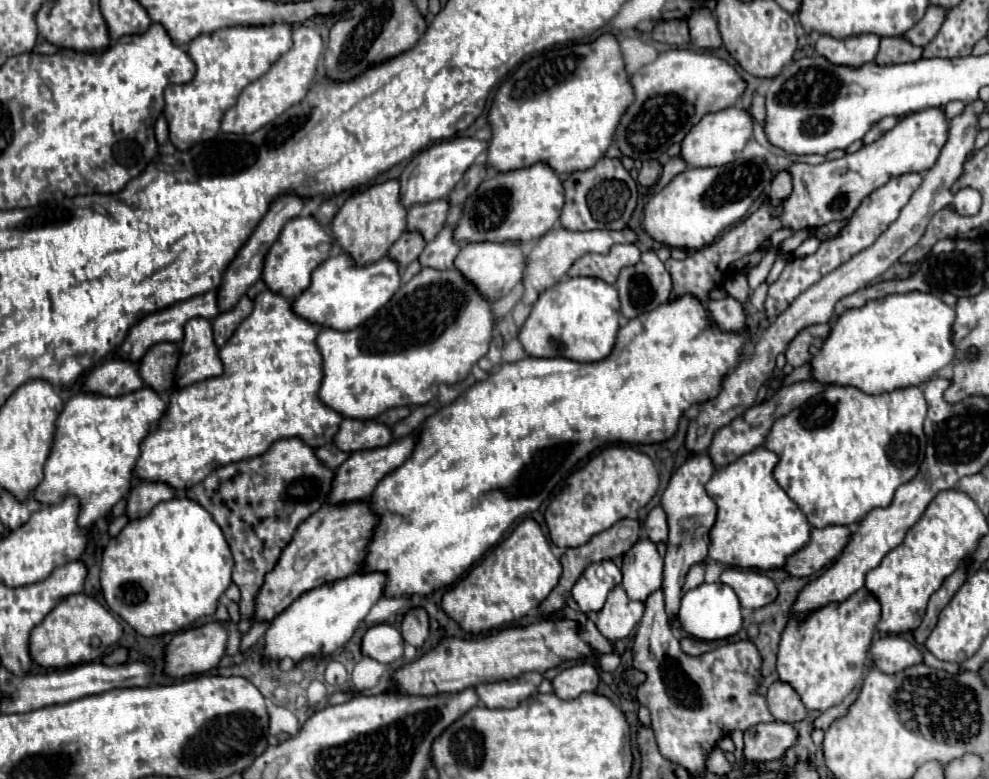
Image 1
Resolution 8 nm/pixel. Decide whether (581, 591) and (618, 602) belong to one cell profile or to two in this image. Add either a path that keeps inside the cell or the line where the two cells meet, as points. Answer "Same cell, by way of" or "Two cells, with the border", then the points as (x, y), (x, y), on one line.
Two cells, with the border (595, 615), (604, 607), (610, 590), (614, 586), (617, 586)

